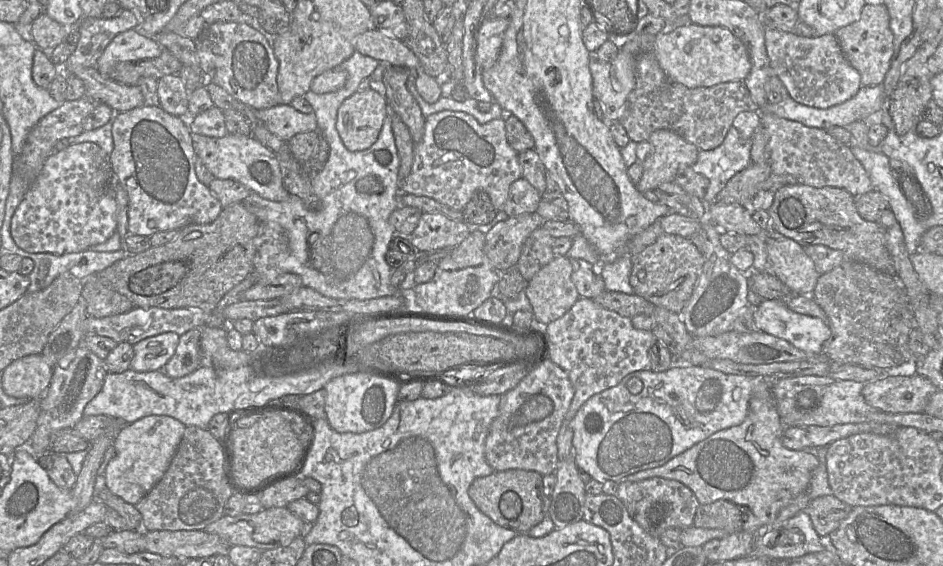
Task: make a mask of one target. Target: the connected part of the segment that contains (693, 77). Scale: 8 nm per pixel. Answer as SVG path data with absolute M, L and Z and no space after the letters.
M670 26L656 35L655 55L662 70L688 88L711 87L720 83L743 81L751 70L751 60L743 42L724 27Z

